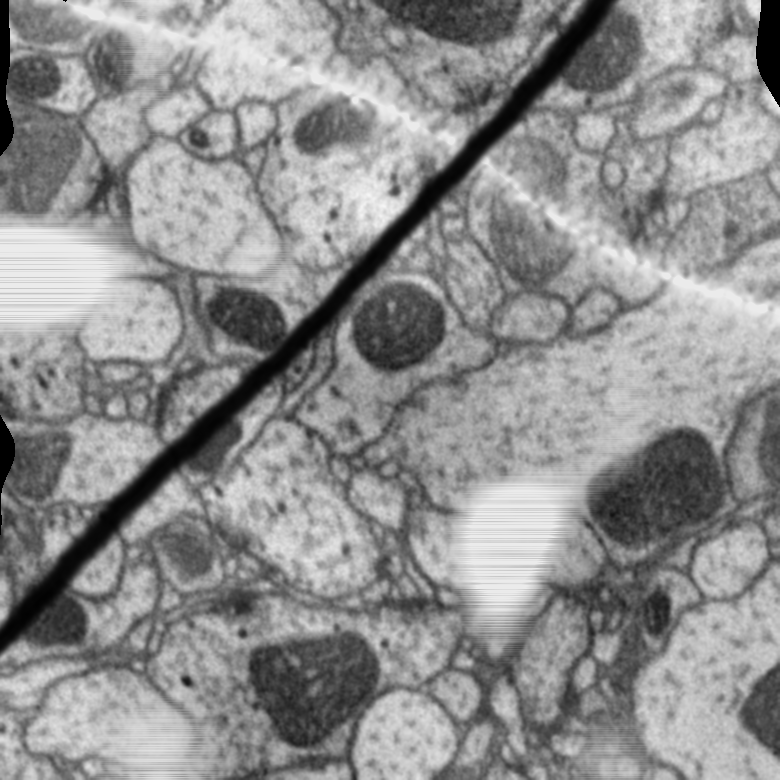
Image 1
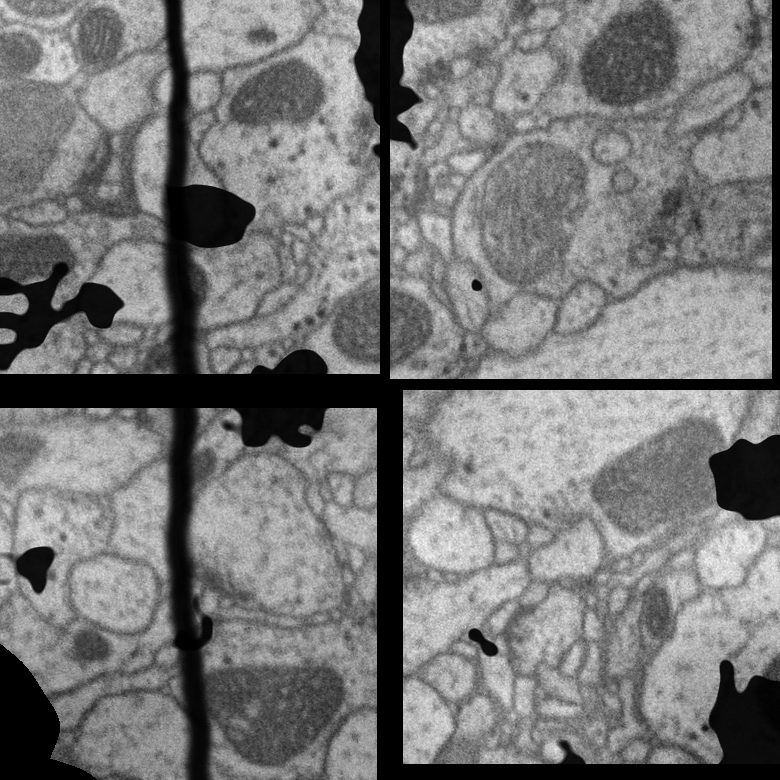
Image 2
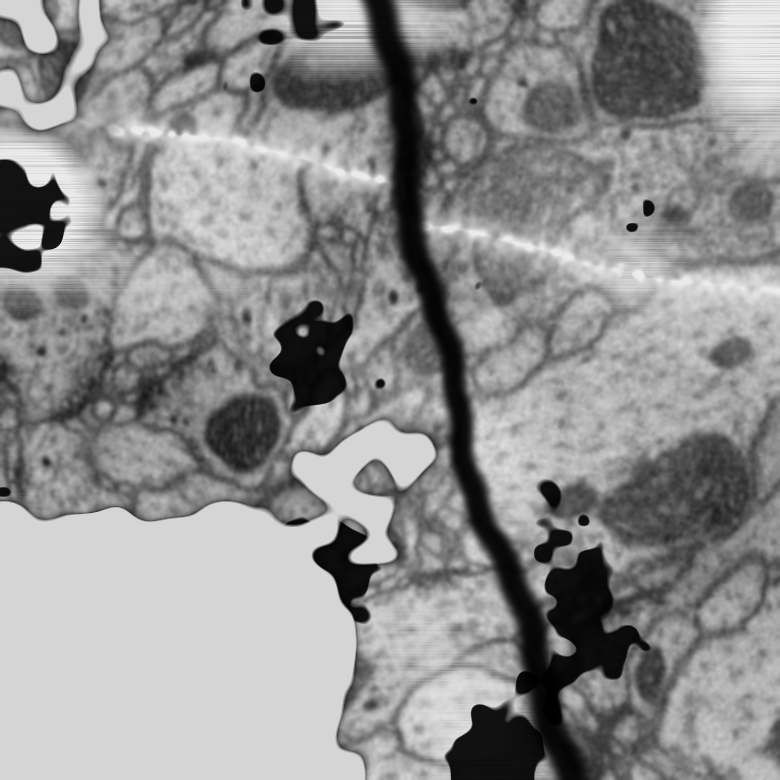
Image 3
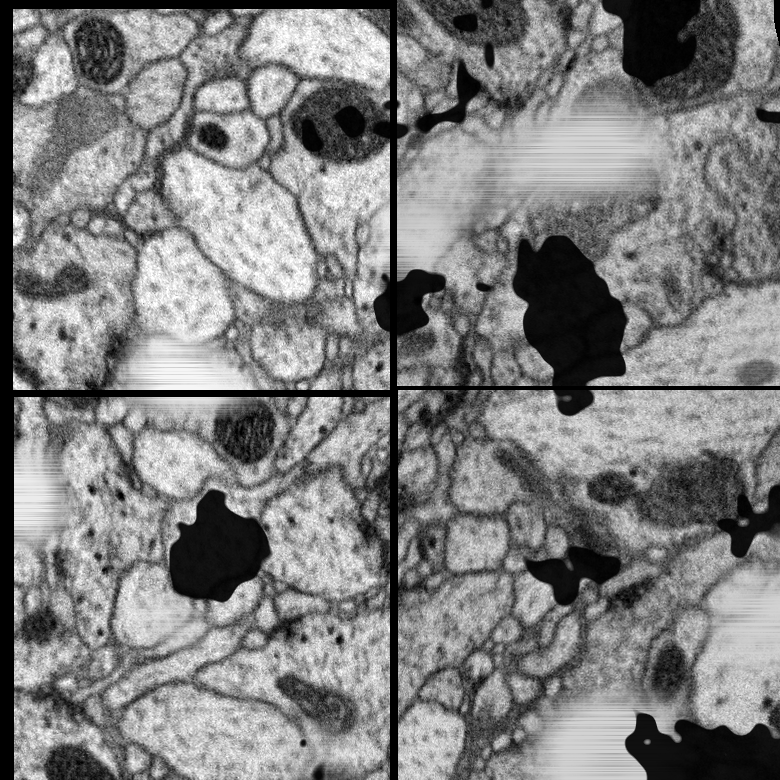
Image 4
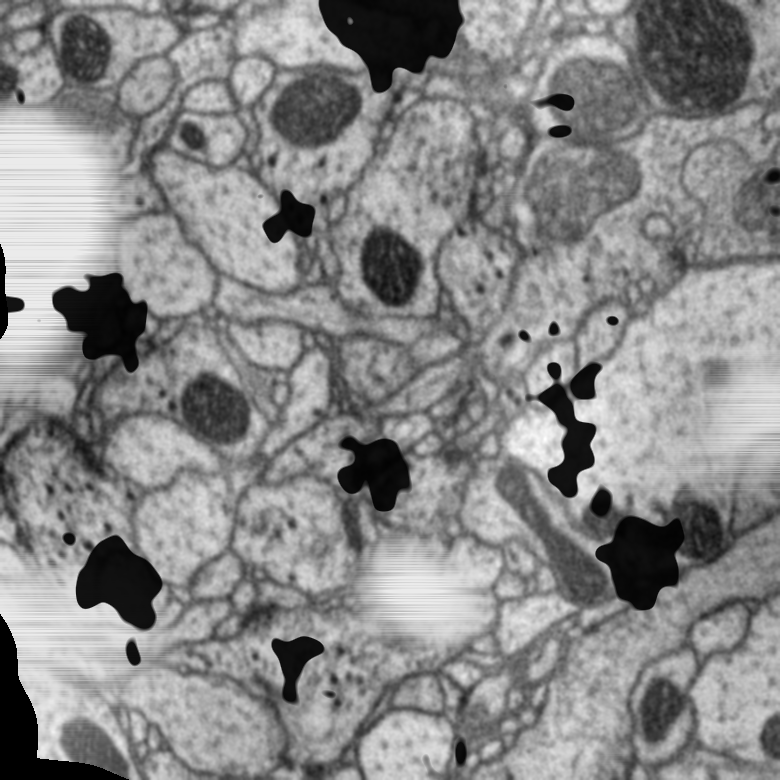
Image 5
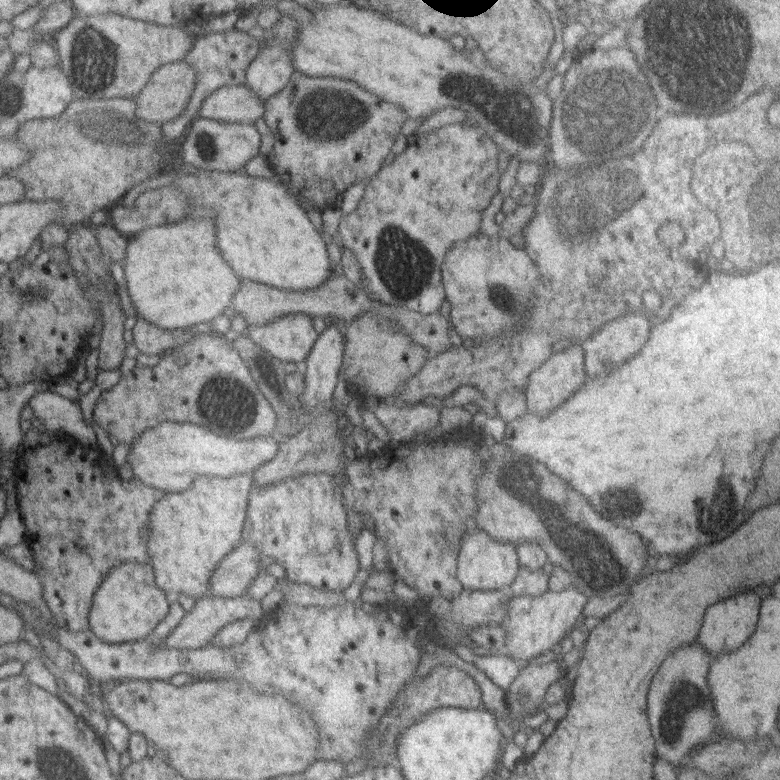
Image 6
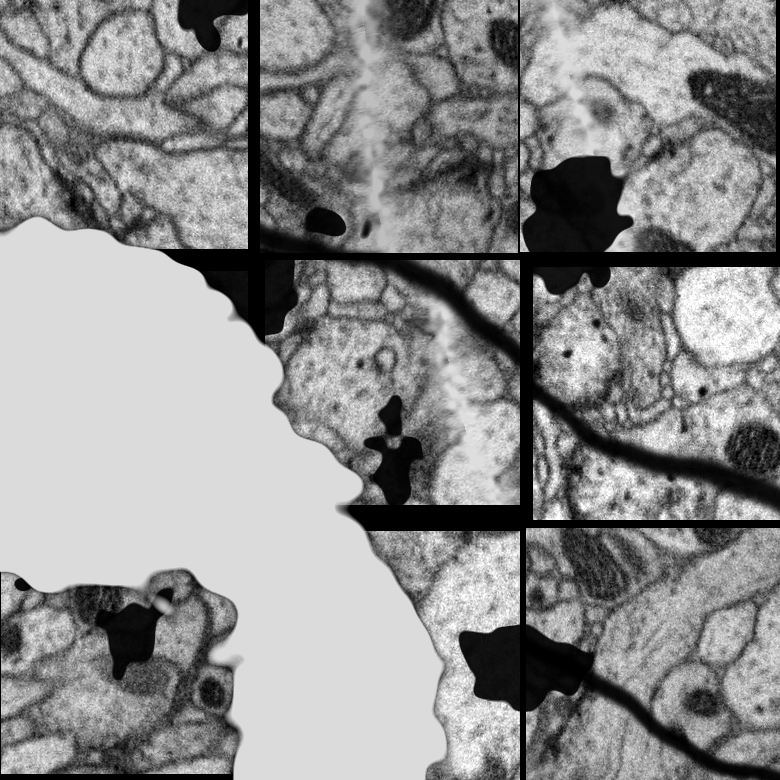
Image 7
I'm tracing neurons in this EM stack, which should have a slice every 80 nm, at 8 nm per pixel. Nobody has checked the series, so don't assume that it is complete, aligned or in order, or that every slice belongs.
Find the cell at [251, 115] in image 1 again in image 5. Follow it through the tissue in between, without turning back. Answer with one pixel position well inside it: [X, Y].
[251, 77]

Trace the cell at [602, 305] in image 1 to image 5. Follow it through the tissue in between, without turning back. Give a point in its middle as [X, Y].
[600, 333]

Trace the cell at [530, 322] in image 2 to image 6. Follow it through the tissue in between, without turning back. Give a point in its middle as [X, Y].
[548, 388]

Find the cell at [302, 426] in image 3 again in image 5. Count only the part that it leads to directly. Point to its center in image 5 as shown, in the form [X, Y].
[310, 381]

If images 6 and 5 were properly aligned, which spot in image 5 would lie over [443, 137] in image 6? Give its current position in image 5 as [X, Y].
[427, 116]

